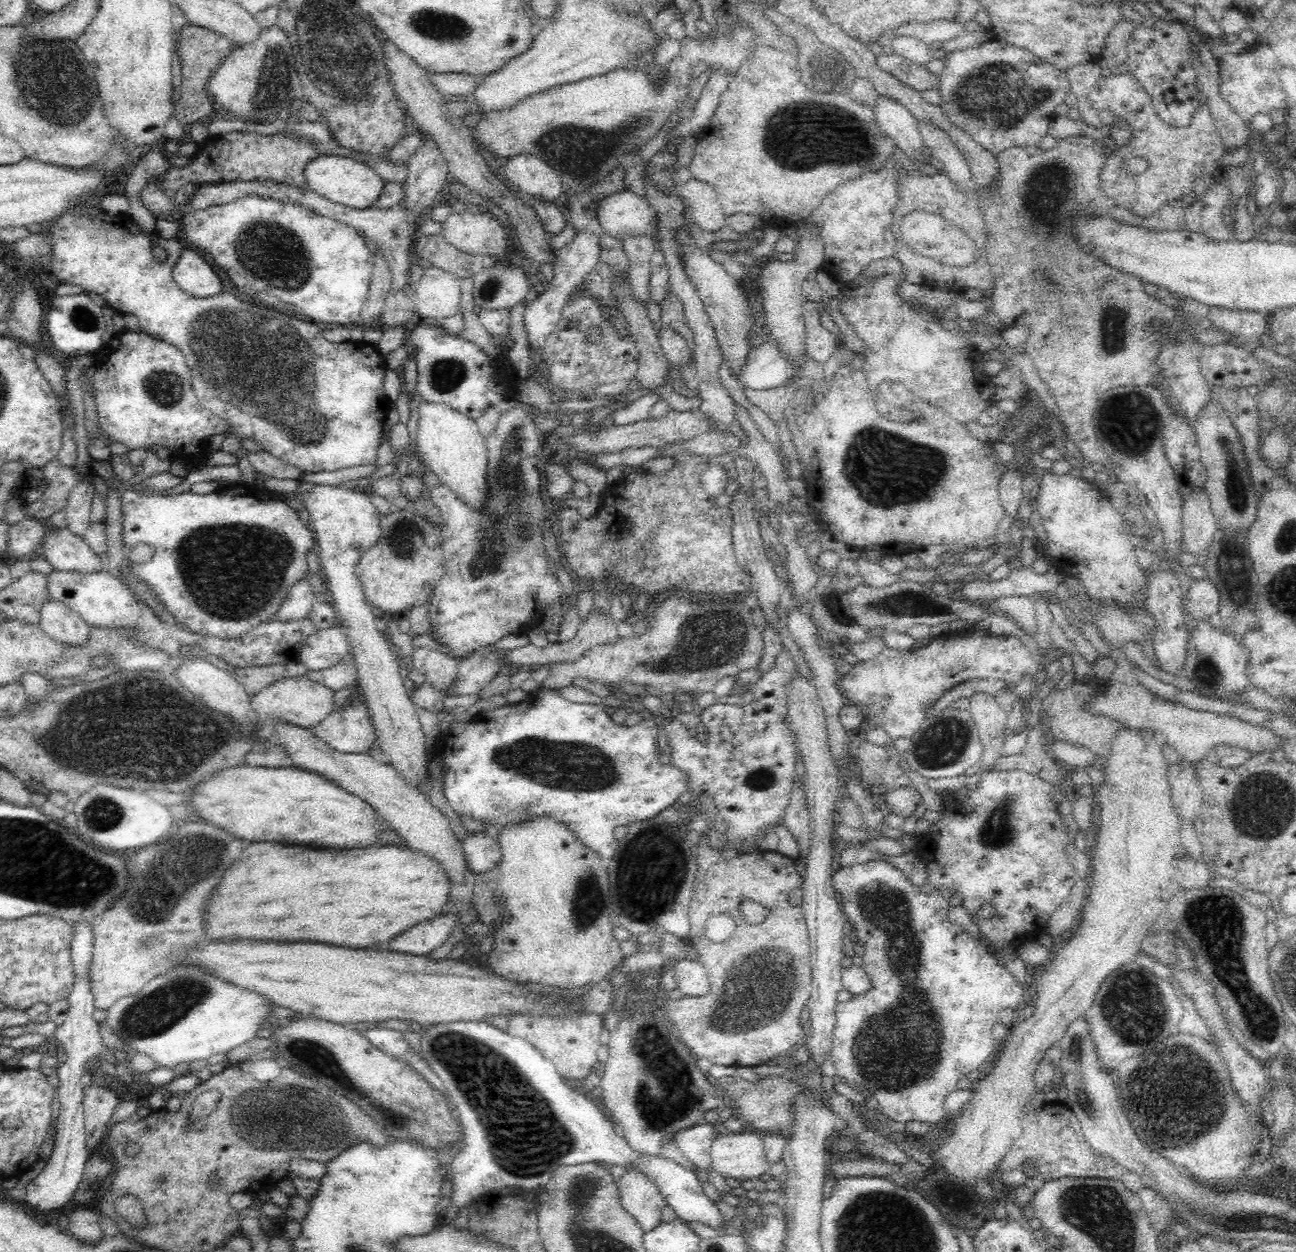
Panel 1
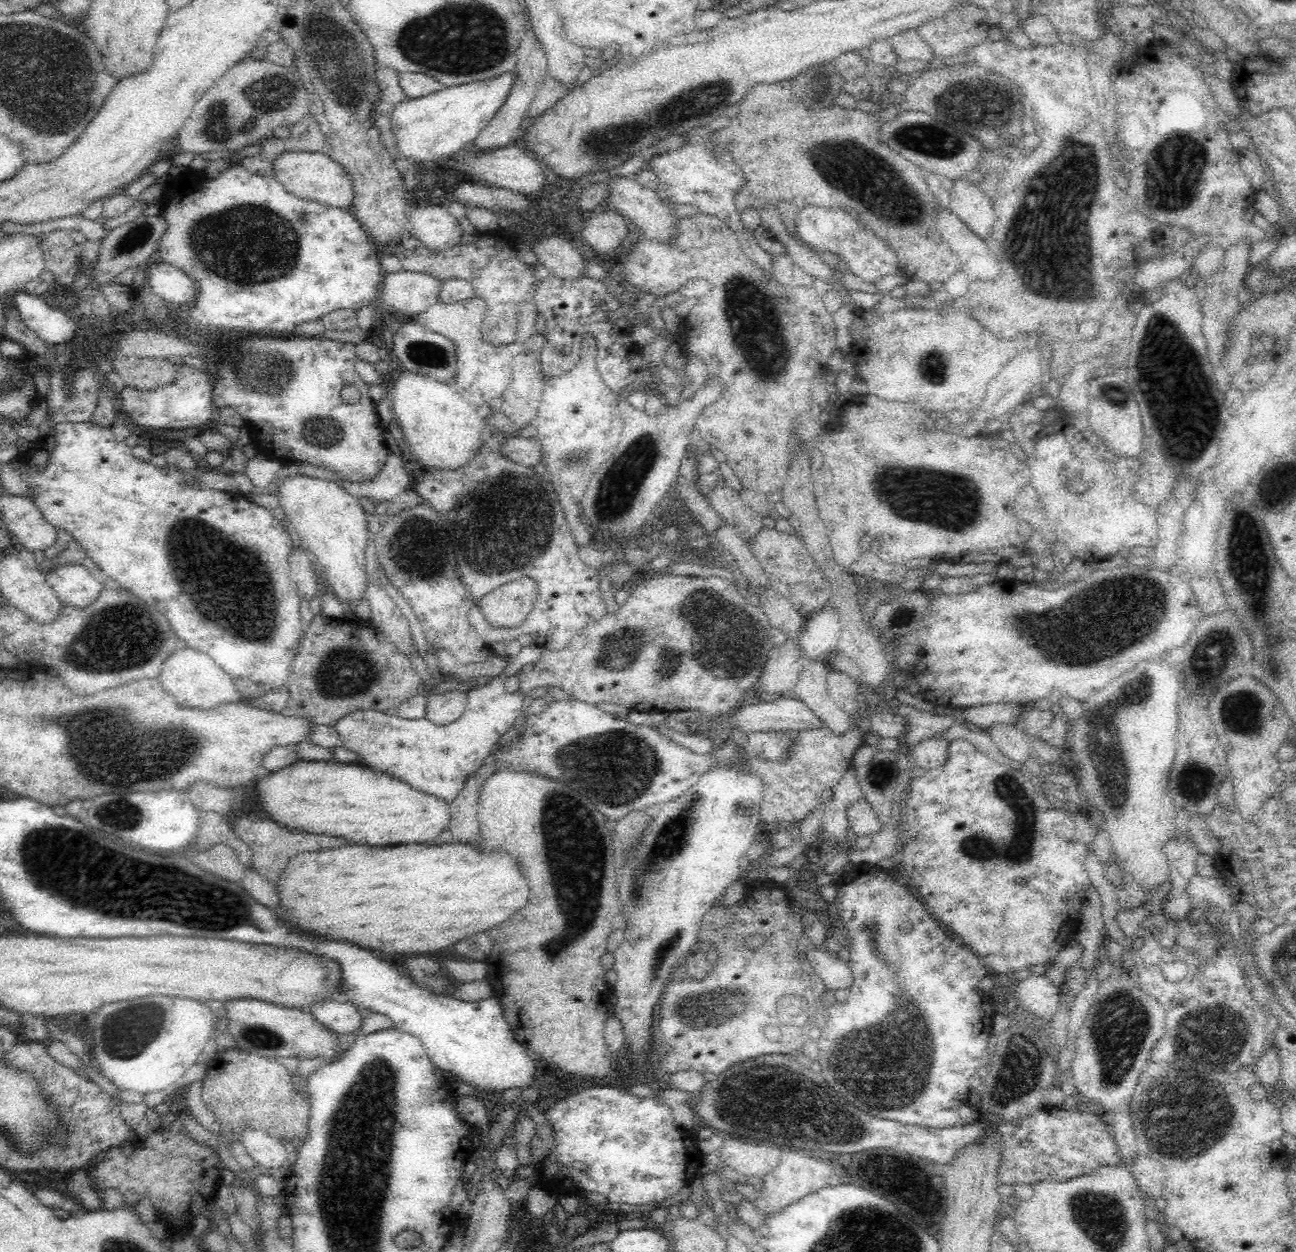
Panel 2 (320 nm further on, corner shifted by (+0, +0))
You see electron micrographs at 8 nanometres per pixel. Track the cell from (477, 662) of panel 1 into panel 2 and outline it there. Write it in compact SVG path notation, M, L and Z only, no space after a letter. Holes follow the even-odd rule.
M455 690L445 693L426 693L426 719L438 726L445 727L455 723L466 708L467 693Z

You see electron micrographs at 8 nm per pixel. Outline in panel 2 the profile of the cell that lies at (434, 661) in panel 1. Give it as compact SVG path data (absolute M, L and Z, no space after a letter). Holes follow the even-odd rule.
M368 572L367 579L364 598L367 599L368 607L372 612L370 622L379 628L404 655L410 654L415 647L404 611L398 609L396 603L390 599L378 582L370 580Z

